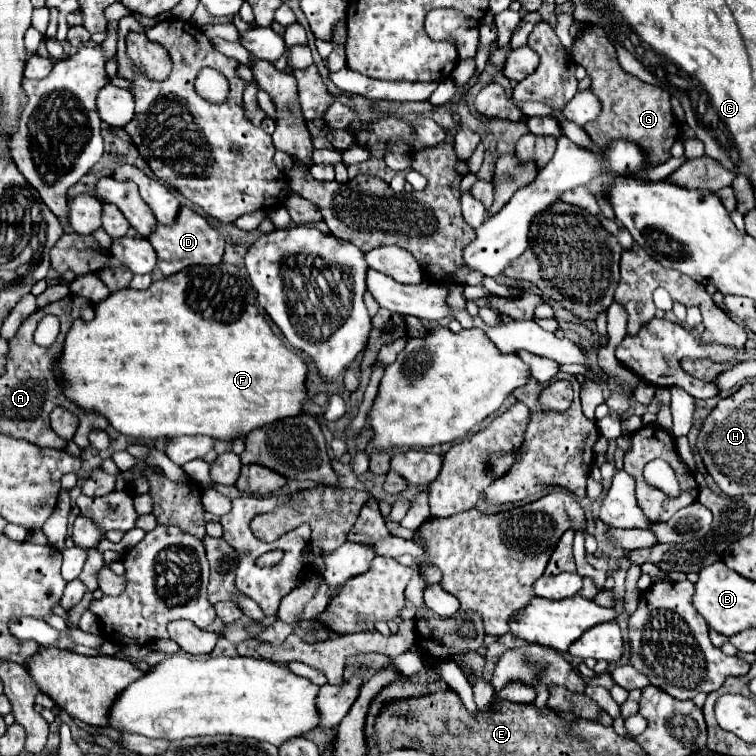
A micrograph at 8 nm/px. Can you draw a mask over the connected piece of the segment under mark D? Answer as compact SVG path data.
M181 206L177 218L171 224L157 222L151 234L147 236L147 240L153 244L157 252L157 268L165 276L175 274L191 264L219 264L223 256L223 248L225 248L223 236L215 228L211 228L201 214L193 212L187 206Z

